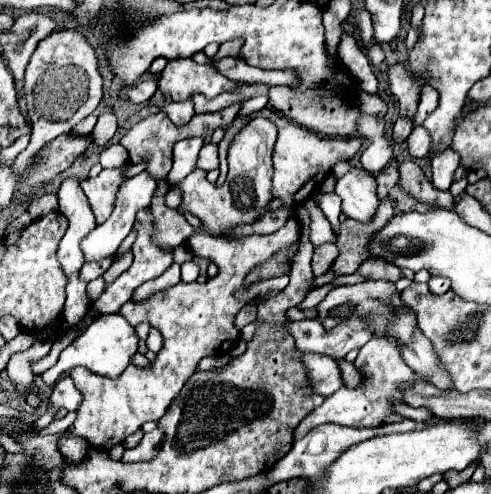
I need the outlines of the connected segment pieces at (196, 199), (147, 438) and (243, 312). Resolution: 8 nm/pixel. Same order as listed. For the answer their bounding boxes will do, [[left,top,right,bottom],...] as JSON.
[[174,116,278,237],[122,429,162,463],[235,303,257,330]]

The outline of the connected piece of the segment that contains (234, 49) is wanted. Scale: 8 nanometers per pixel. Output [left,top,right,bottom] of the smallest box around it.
[212,38,244,61]

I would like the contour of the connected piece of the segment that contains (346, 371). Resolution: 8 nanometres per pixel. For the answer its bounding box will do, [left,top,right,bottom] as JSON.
[338,359,361,387]

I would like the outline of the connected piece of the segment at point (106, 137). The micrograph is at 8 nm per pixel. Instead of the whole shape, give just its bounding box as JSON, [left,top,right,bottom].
[92,111,116,147]

